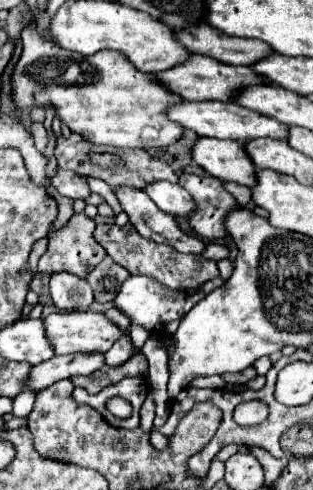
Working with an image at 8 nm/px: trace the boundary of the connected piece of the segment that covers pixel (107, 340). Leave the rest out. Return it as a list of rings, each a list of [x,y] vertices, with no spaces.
[[[72,311],[72,313],[52,313],[44,319],[46,337],[54,345],[56,355],[70,355],[70,353],[106,353],[122,335],[128,331],[120,329],[114,321],[110,321],[104,313],[92,311]]]

